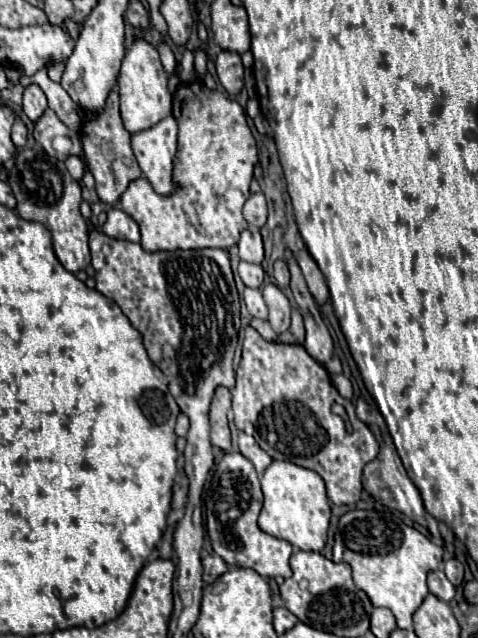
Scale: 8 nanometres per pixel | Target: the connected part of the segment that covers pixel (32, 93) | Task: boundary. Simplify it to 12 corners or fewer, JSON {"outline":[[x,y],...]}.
{"outline":[[37,84],[25,86],[23,110],[37,120],[47,108],[47,98]]}

